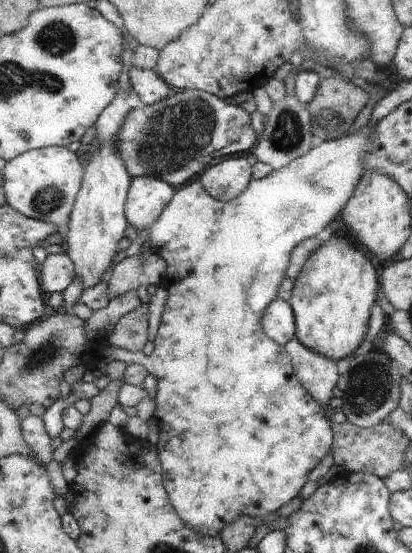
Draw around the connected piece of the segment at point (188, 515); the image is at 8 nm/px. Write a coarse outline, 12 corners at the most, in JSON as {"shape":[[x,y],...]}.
{"shape":[[375,128],[147,232],[165,487],[197,533],[276,512],[329,411],[263,316]]}

